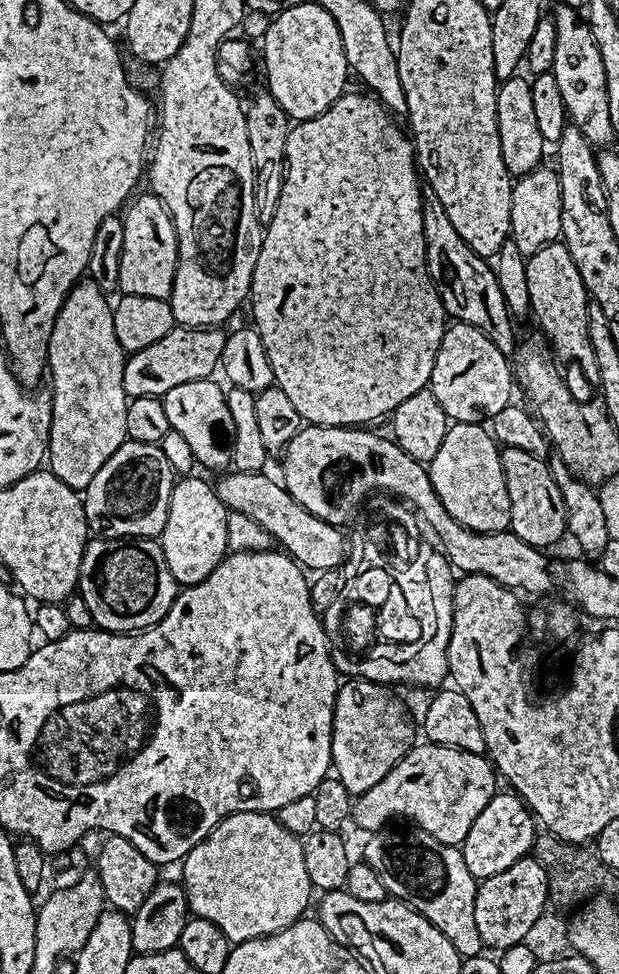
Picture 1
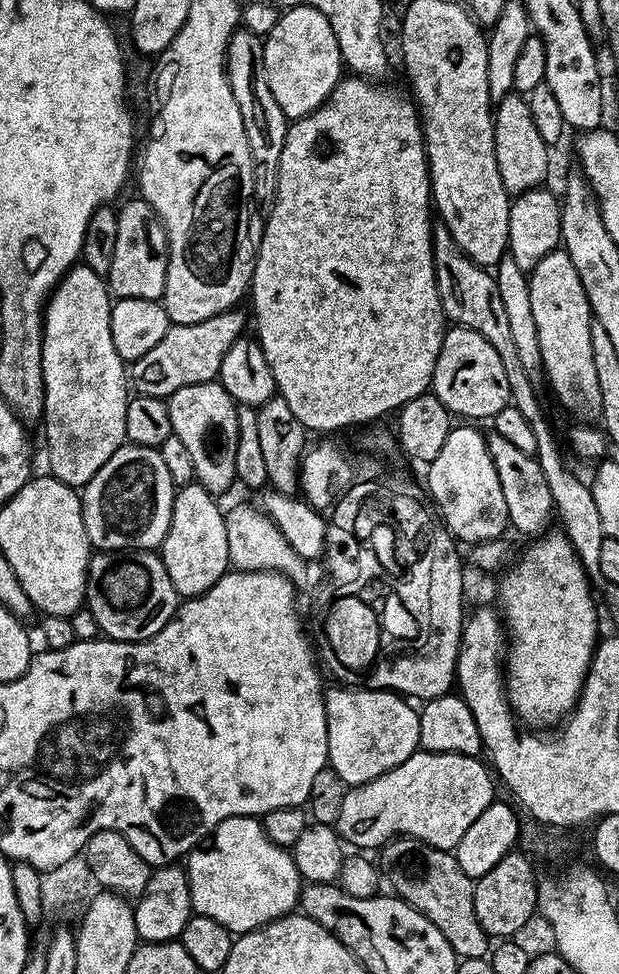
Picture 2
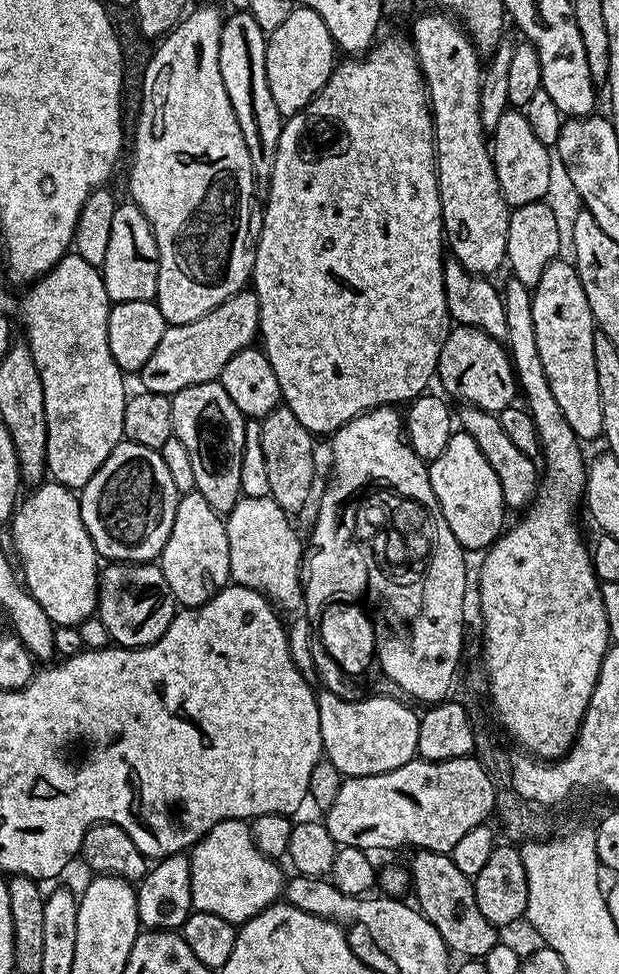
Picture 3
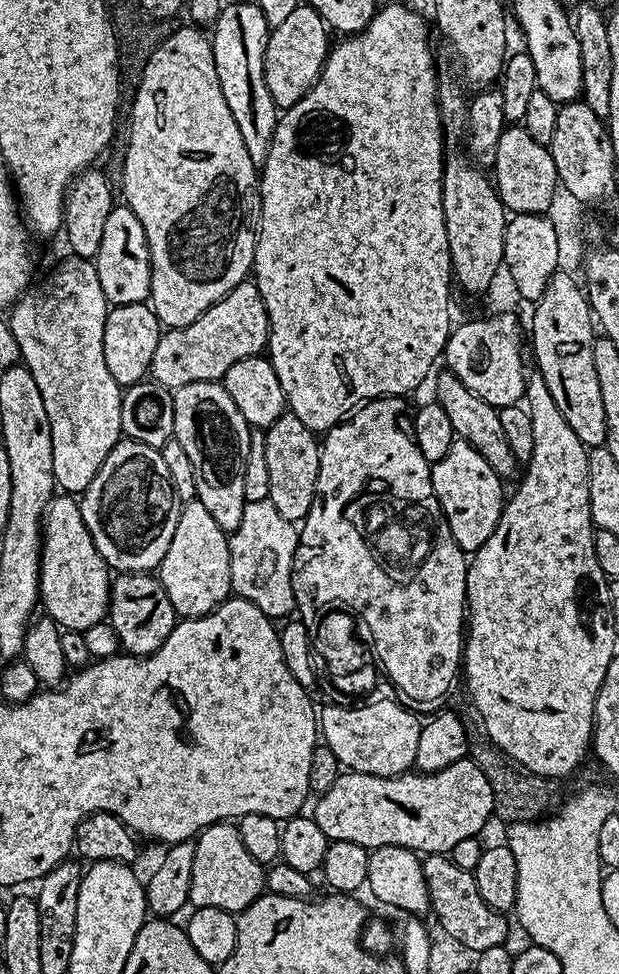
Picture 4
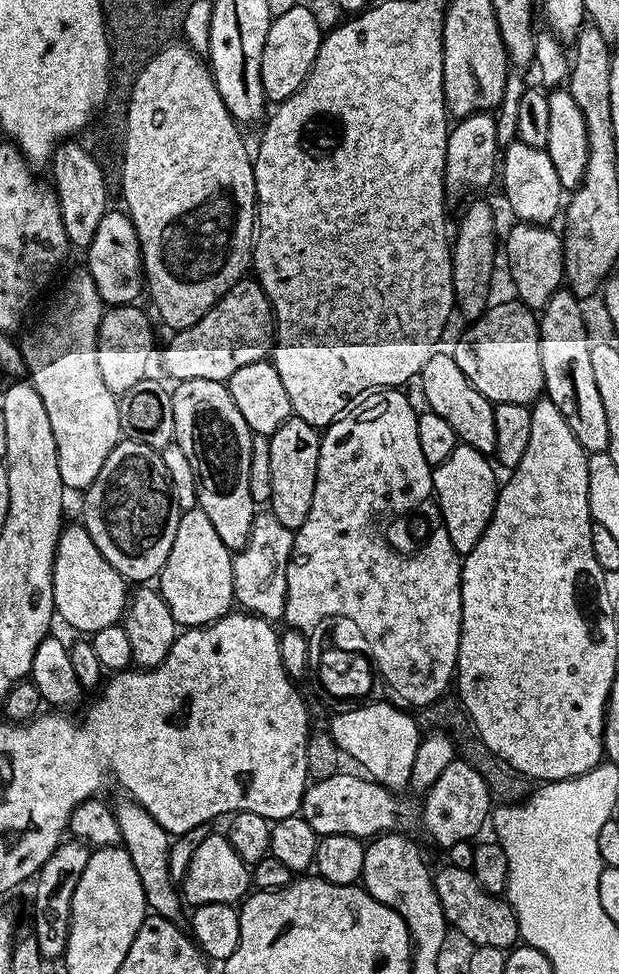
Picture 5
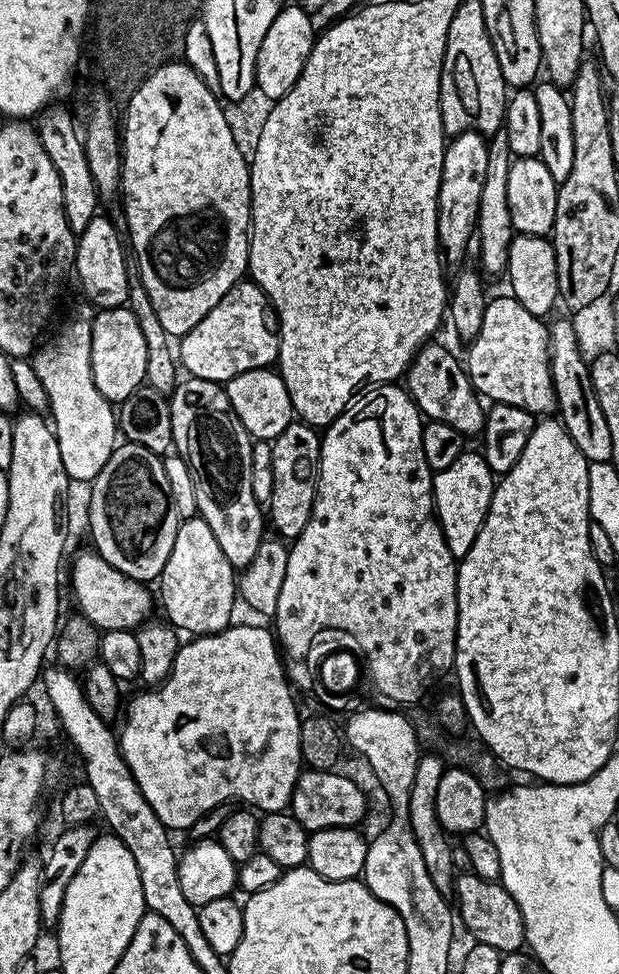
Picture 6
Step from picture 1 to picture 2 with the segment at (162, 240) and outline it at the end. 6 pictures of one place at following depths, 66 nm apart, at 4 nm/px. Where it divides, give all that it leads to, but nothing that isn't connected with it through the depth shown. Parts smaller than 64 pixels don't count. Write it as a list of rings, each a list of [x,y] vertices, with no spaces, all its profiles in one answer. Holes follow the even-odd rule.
[[[135,198],[129,204],[119,205],[118,239],[114,242],[114,262],[106,283],[113,297],[146,298],[163,301],[166,286],[166,266],[168,265],[168,239],[164,223],[156,217],[156,212],[142,198]]]

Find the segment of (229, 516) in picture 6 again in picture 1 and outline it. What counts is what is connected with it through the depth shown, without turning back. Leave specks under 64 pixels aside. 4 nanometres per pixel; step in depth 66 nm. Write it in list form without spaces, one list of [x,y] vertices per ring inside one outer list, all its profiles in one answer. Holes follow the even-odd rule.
[[[215,379],[195,380],[194,382],[182,382],[182,386],[174,386],[162,397],[168,427],[171,431],[182,434],[182,438],[190,445],[190,450],[194,453],[197,465],[202,469],[209,468],[210,471],[220,474],[232,463],[232,431],[234,430],[233,419],[230,418],[230,408],[226,406],[226,392],[222,387],[215,384]]]

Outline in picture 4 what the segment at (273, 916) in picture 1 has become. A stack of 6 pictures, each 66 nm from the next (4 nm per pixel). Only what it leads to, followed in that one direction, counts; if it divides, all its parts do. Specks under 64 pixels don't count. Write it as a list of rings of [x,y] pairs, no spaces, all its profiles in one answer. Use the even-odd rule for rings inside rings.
[[[235,823],[211,824],[195,837],[194,874],[190,874],[190,894],[188,903],[192,908],[214,906],[239,914],[265,891],[265,865],[250,858],[250,850],[242,846],[240,829]]]

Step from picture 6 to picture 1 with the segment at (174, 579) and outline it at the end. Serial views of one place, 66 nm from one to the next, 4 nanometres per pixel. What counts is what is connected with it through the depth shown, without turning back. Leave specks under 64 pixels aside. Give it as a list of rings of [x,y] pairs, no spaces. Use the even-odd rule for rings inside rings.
[[[181,475],[173,483],[170,502],[166,510],[166,526],[158,537],[166,558],[166,566],[170,566],[170,574],[174,574],[177,585],[180,586],[202,582],[224,561],[225,556],[230,552],[227,544],[228,507],[218,498],[215,487],[211,483],[207,484],[202,477],[196,475]]]

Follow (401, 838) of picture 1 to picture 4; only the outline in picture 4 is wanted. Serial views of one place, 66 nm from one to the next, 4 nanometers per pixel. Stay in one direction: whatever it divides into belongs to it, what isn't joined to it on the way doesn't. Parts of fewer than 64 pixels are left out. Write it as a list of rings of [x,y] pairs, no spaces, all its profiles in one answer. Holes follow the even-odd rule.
[[[428,854],[422,861],[426,888],[429,890],[430,912],[436,915],[441,928],[439,931],[443,935],[456,938],[478,952],[490,950],[490,946],[498,946],[507,941],[509,917],[482,902],[482,894],[478,894],[473,873],[462,870],[462,866],[454,866],[451,858],[444,854]]]

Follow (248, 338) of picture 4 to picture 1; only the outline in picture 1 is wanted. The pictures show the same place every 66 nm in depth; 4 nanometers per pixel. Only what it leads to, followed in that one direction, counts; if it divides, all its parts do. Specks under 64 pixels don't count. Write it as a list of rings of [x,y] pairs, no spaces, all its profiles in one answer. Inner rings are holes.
[[[173,326],[158,342],[146,346],[146,350],[131,353],[125,359],[122,382],[128,397],[158,396],[164,397],[174,386],[182,386],[182,382],[207,380],[212,371],[220,368],[220,355],[224,349],[225,333],[215,328],[185,328]]]

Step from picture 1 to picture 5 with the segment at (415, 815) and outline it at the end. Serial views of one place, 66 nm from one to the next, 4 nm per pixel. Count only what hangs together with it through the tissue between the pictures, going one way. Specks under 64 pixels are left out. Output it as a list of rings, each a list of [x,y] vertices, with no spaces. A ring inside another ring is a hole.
[[[459,758],[450,766],[446,766],[446,770],[442,770],[442,778],[438,778],[436,785],[428,789],[423,800],[424,824],[428,827],[429,834],[444,850],[454,846],[454,842],[471,841],[472,836],[479,834],[480,827],[483,824],[485,827],[490,820],[490,797],[486,782],[482,774],[478,774],[478,770],[474,770]],[[341,770],[330,778],[312,780],[305,788],[299,815],[303,816],[306,822],[310,822],[317,837],[346,834],[375,838],[397,827],[395,800],[397,797],[383,785],[377,784],[375,780],[360,776],[351,776],[347,770]]]

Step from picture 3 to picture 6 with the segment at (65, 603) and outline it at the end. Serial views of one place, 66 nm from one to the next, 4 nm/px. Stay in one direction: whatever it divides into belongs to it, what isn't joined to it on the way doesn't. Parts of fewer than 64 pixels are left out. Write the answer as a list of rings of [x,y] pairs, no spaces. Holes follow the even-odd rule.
[[[95,550],[80,552],[72,564],[72,596],[76,599],[79,615],[85,616],[97,629],[135,630],[149,619],[154,608],[154,596],[148,593],[147,583],[122,574],[110,562],[106,562]]]

